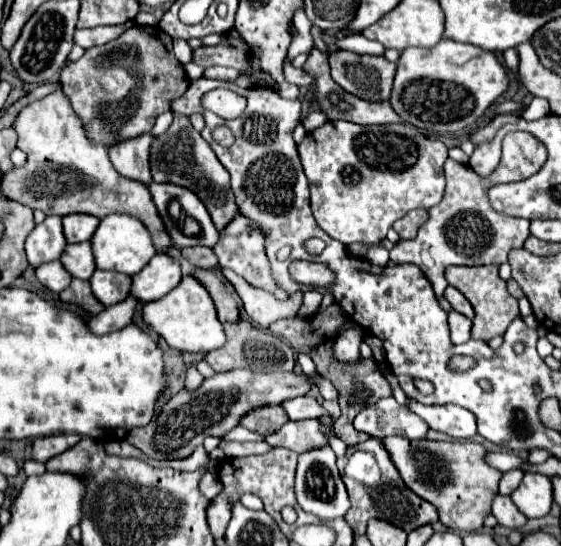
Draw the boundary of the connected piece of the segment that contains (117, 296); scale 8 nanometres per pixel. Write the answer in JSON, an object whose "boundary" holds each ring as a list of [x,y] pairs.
{"boundary":[[[95,271],[89,279],[95,297],[105,305],[115,305],[123,301],[131,291],[131,277],[117,271]]]}

